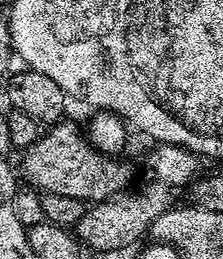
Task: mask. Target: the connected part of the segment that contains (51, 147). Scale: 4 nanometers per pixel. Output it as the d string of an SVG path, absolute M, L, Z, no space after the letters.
M69 118L52 125L29 148L24 149L21 172L29 184L34 184L41 192L68 194L86 202L110 200L119 196L134 183L133 172L121 158L102 158L87 143L86 133Z

